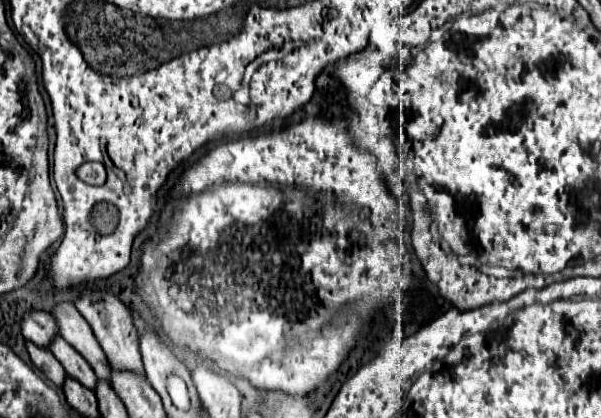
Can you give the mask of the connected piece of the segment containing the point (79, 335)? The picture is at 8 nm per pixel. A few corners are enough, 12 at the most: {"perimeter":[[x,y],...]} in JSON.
{"perimeter":[[55,308],[61,336],[107,380],[107,356],[77,308]]}

